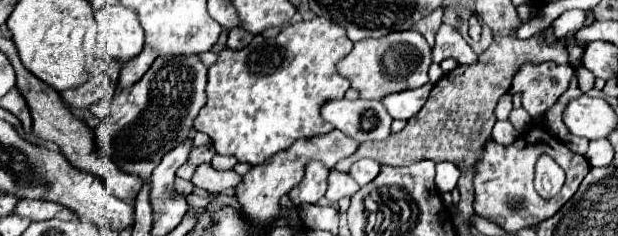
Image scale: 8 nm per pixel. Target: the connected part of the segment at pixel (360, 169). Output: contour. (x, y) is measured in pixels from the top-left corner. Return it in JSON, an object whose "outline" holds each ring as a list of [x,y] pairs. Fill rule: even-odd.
{"outline":[[[357,160],[353,166],[351,166],[351,178],[359,184],[359,186],[365,186],[369,184],[373,178],[377,178],[377,174],[381,172],[381,164],[379,162],[373,162],[373,160]]]}

